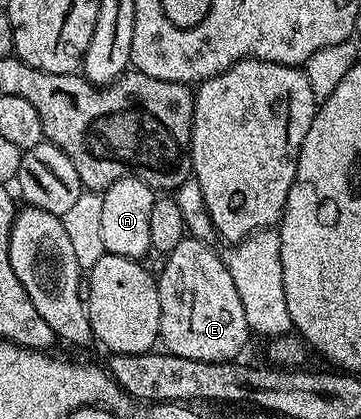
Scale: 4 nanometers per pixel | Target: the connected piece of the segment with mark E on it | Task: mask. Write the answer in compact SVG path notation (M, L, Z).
M186 236L164 259L165 267L157 278L159 312L161 313L161 337L164 349L175 356L187 356L187 360L227 362L237 354L251 338L247 316L243 312L243 300L235 292L235 280L227 272L224 257L209 247L208 241Z

